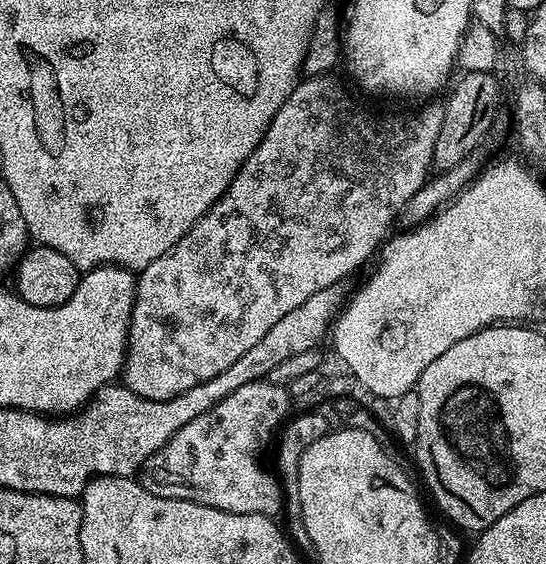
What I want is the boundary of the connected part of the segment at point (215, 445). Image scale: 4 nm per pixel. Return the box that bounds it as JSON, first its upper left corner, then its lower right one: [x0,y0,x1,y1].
[137,379,288,518]

